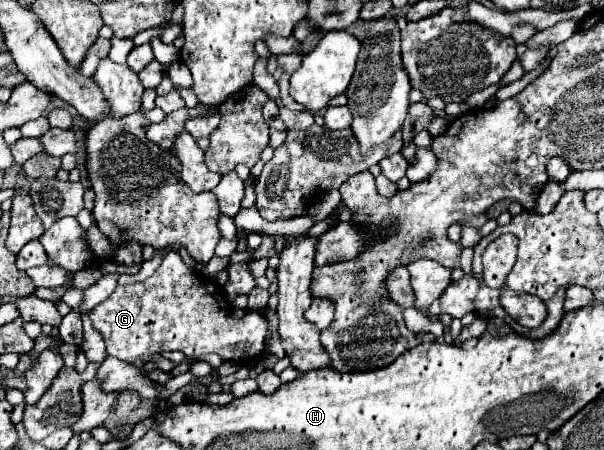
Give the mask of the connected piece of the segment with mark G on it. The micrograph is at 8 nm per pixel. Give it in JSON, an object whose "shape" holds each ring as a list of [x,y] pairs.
{"shape":[[[170,251],[150,279],[124,287],[118,285],[106,301],[90,311],[90,319],[102,333],[108,355],[126,363],[134,363],[144,353],[160,351],[182,351],[194,359],[218,353],[224,361],[258,357],[264,351],[266,319],[258,311],[250,311],[244,319],[236,321],[227,310],[222,290],[186,267],[178,253]]]}

